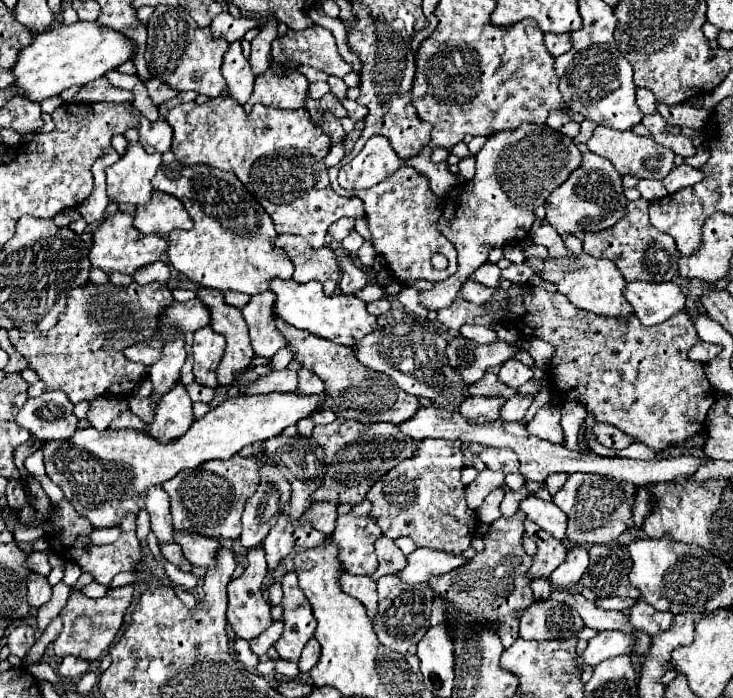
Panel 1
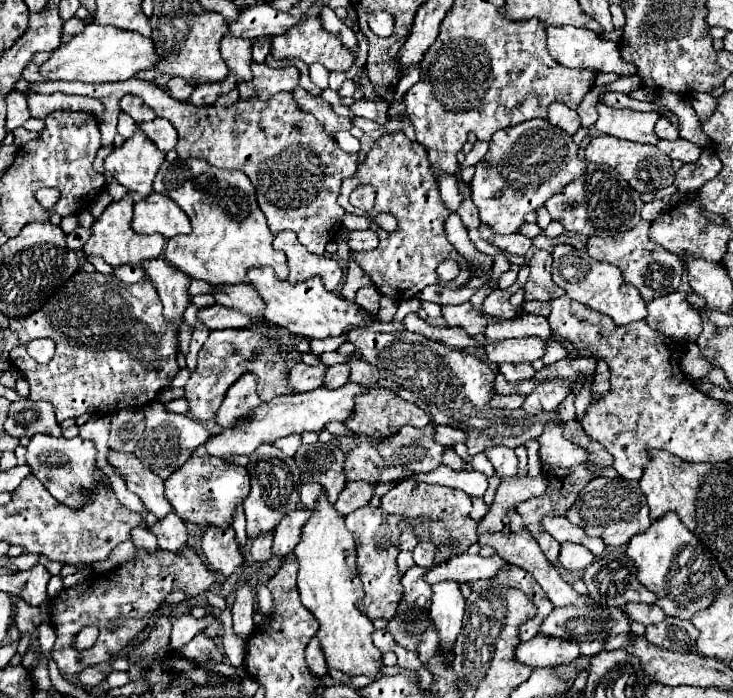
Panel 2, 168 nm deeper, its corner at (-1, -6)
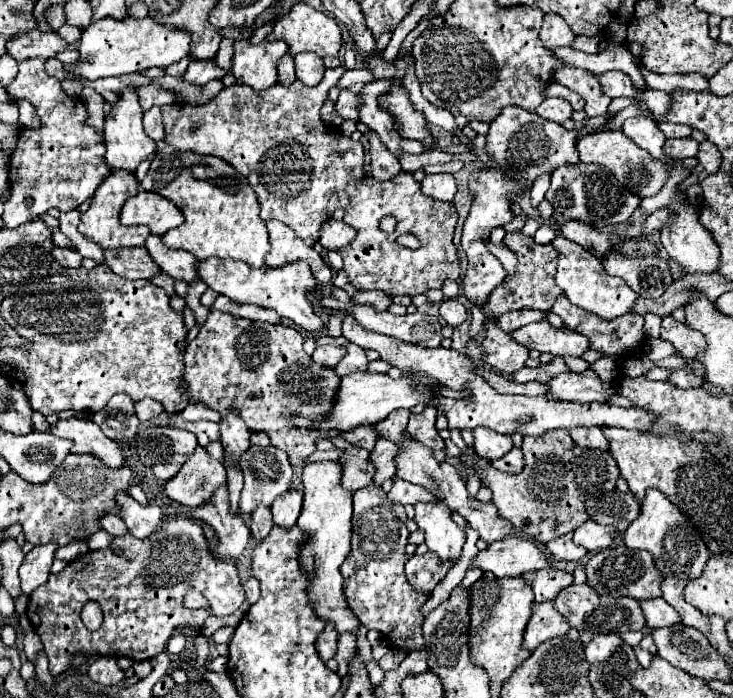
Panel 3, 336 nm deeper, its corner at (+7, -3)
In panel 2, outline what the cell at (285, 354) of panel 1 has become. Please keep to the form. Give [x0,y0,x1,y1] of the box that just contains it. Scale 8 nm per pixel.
[320,351,363,366]

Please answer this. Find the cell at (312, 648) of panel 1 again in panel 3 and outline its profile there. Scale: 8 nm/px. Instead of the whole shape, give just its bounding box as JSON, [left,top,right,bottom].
[316,625,338,661]

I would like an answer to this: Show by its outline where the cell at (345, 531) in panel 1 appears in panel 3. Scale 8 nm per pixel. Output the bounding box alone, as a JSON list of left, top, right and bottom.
[340,485,430,653]

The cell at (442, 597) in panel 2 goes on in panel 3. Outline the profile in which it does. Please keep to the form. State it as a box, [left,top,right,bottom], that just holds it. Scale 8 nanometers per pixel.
[414,495,466,561]

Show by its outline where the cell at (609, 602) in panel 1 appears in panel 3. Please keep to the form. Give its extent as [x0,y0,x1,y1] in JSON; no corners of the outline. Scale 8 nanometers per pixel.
[642,597,682,629]

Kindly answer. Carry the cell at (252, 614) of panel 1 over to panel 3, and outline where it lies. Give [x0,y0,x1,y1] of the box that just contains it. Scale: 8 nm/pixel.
[248,505,274,541]

